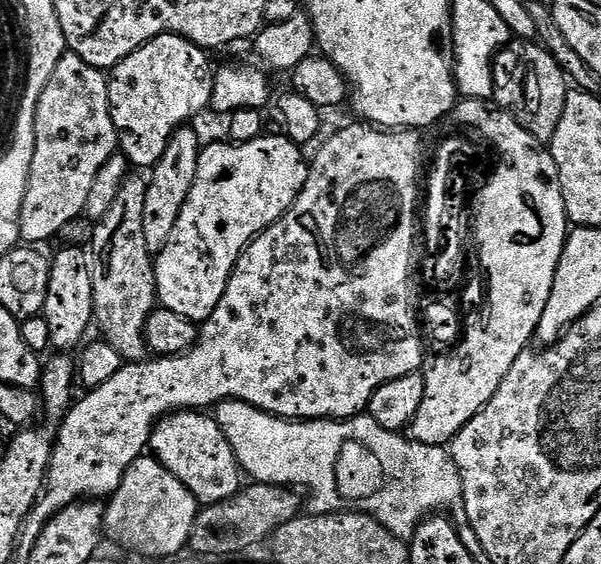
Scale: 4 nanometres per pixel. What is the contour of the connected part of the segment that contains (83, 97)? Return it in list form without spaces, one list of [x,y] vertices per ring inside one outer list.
[[[66,53],[55,65],[55,73],[51,73],[33,116],[35,157],[21,206],[20,238],[26,244],[41,245],[37,243],[56,240],[67,221],[82,218],[99,169],[118,150],[106,72],[87,65],[83,57]]]

